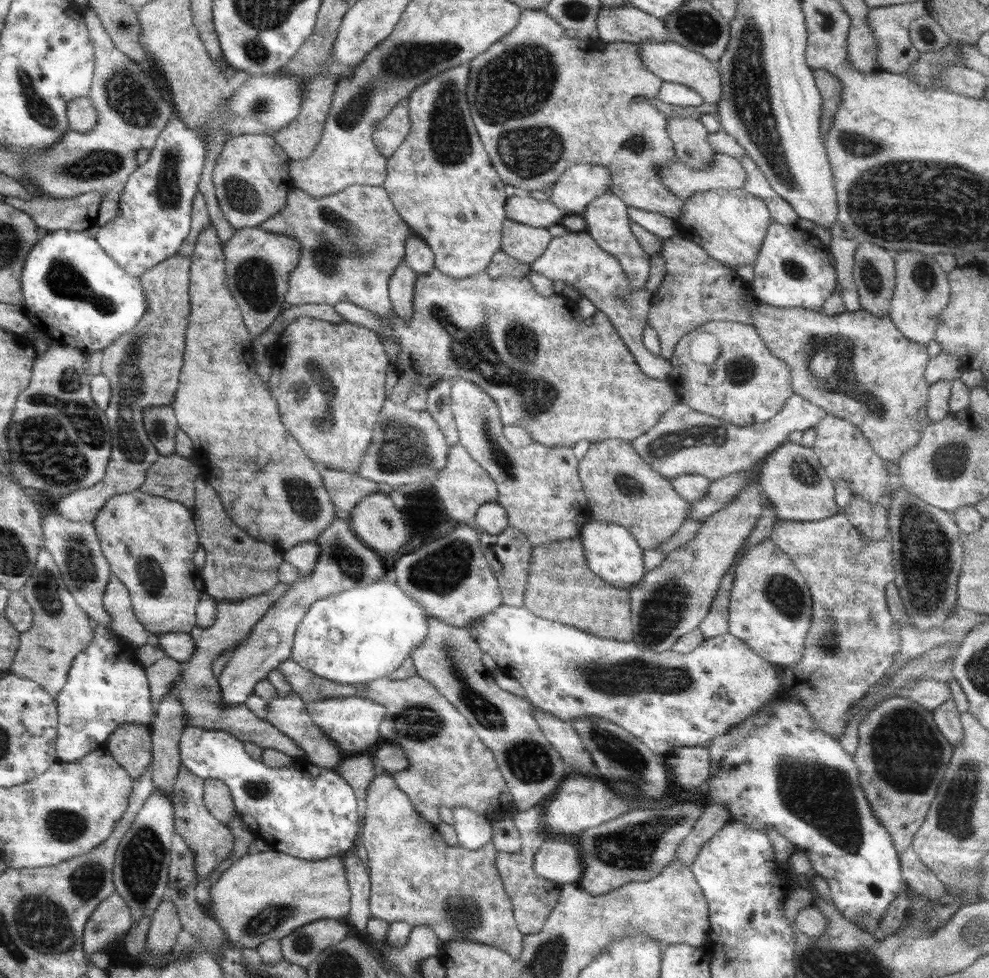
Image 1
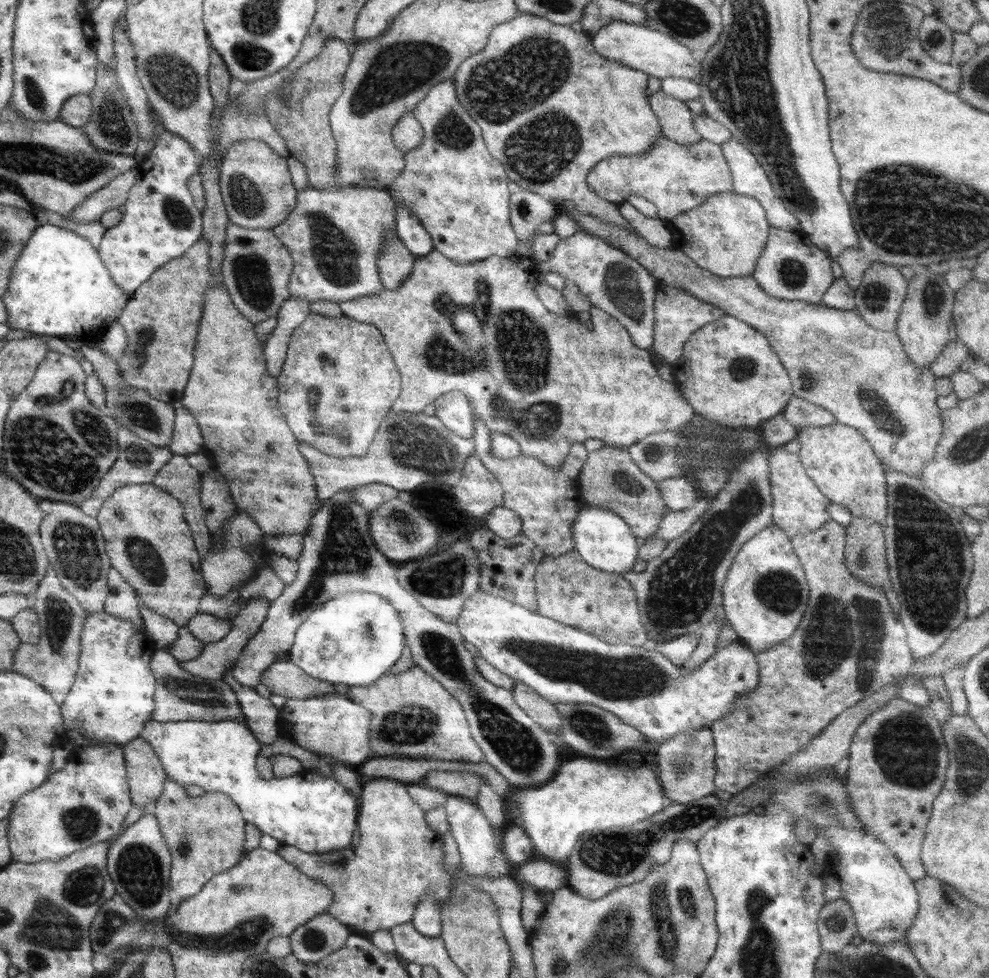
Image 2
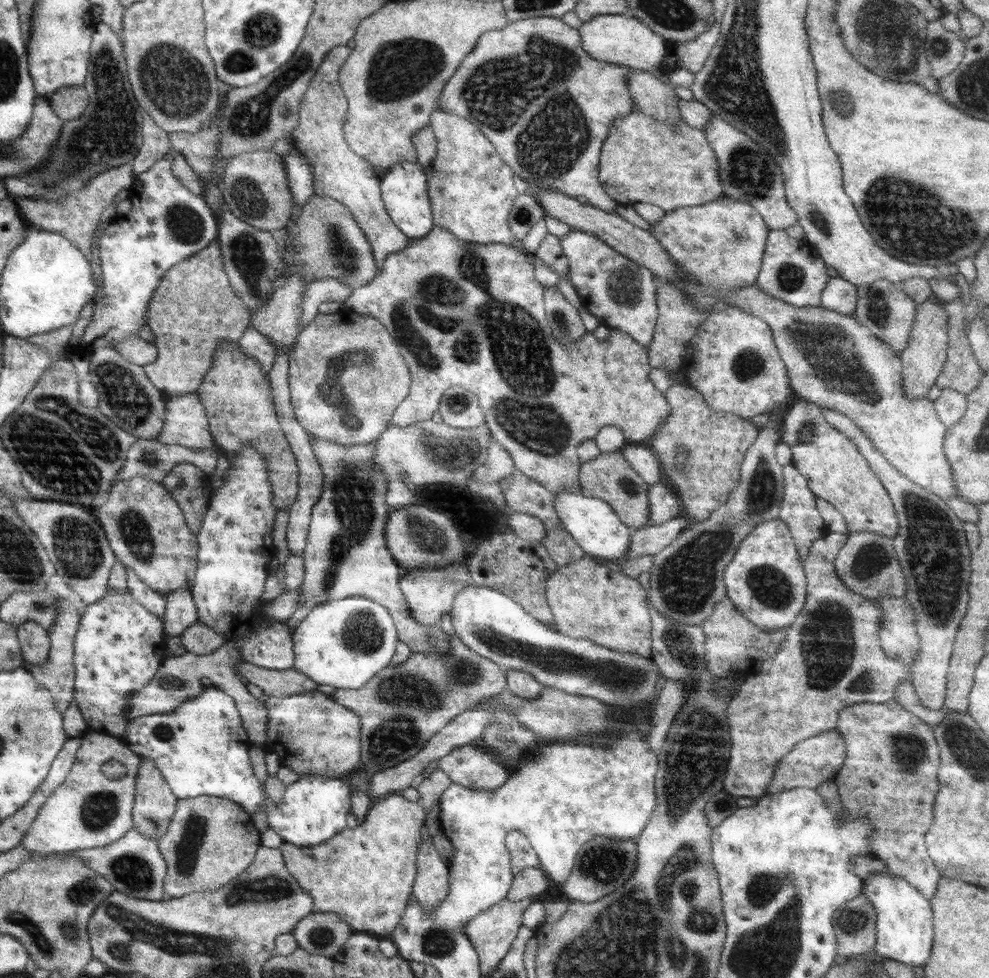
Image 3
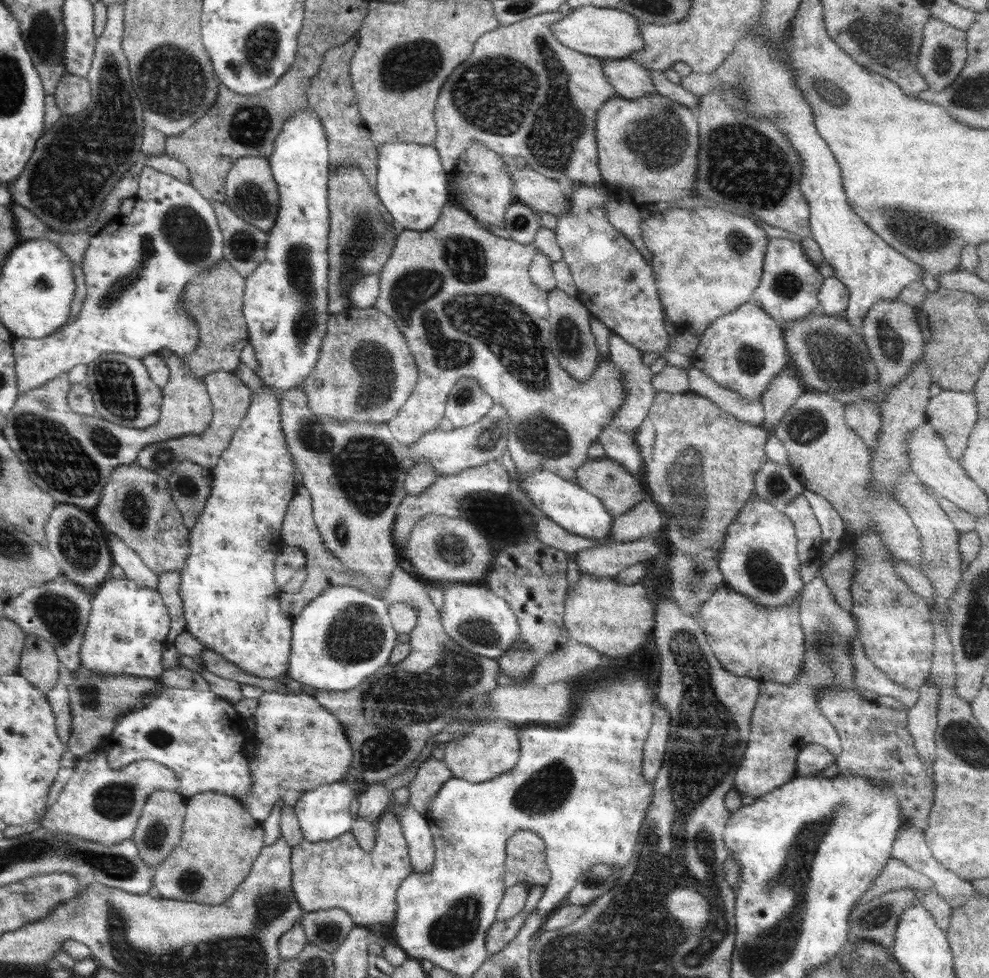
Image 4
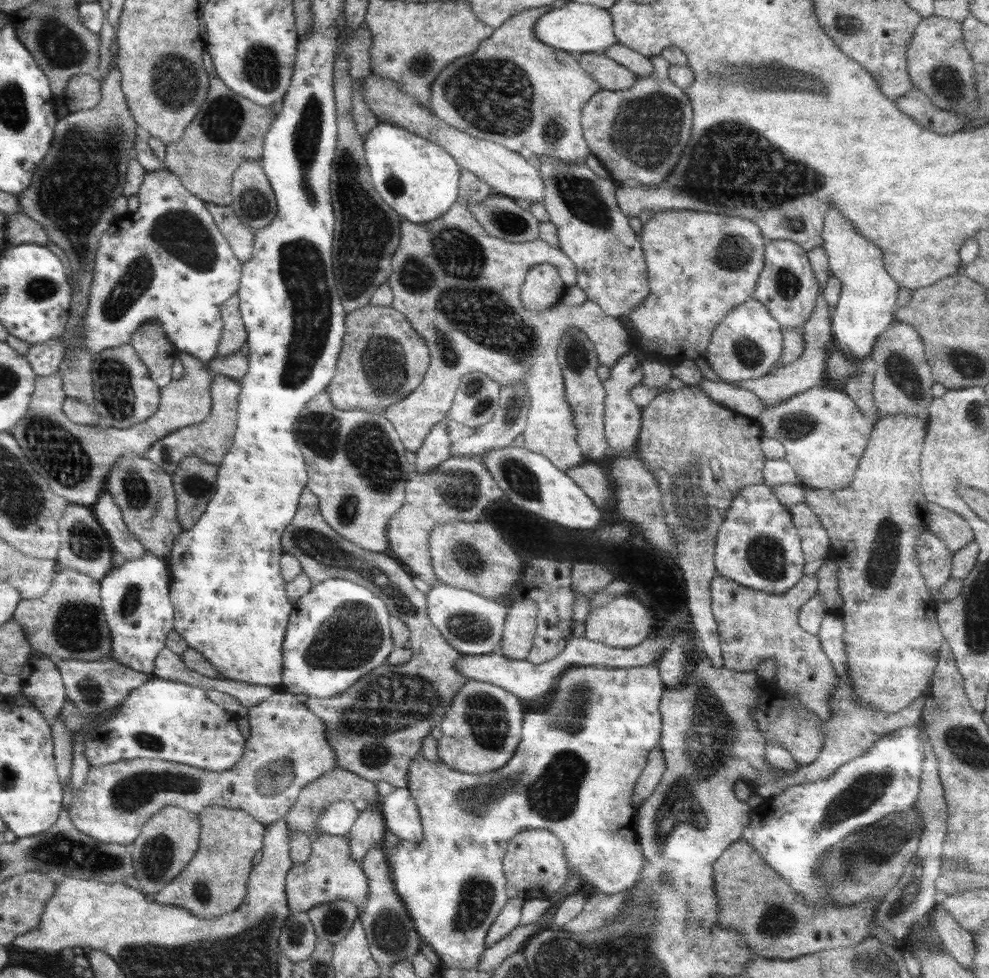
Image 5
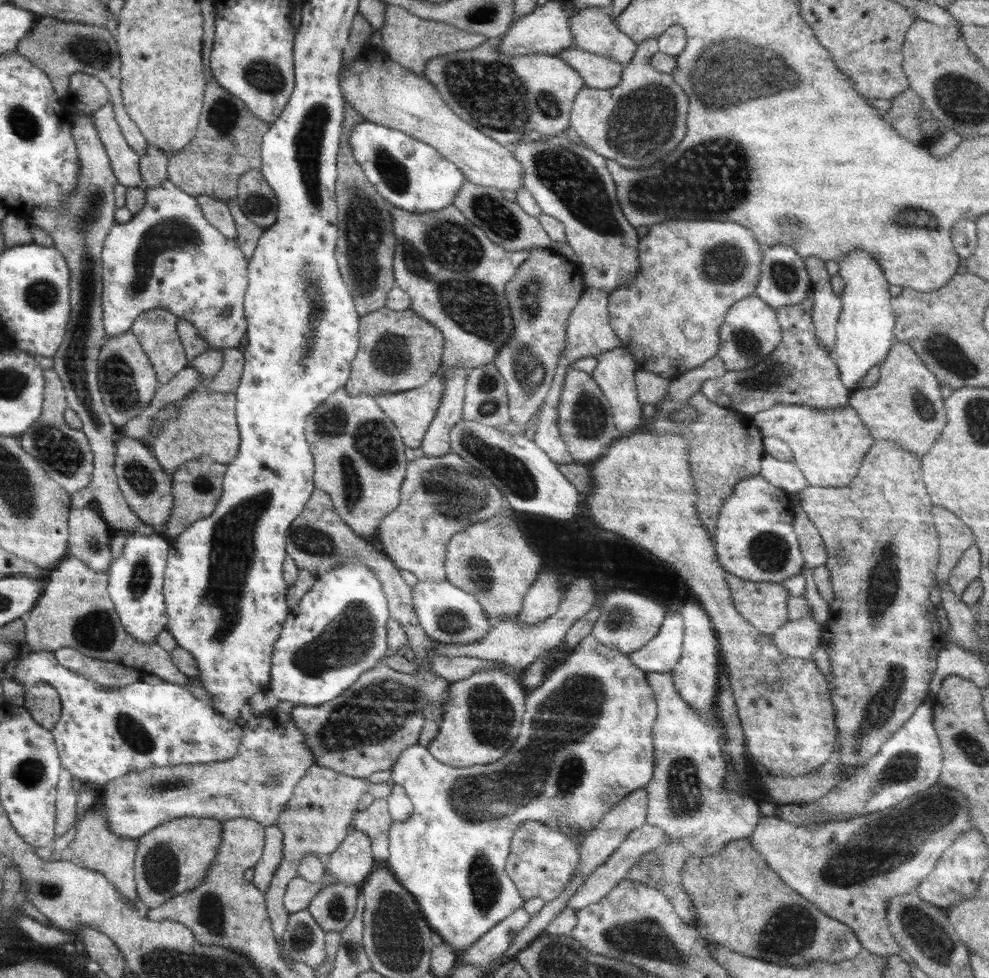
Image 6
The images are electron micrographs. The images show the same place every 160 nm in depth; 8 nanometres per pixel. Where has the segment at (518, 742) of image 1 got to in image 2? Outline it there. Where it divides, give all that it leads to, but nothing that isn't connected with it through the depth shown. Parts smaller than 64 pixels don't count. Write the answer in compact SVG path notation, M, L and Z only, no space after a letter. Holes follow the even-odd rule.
M349 489L339 490L327 498L322 506L313 514L310 526L303 534L304 542L300 552L297 577L294 582L285 585L280 597L269 603L268 613L260 626L258 633L250 639L241 652L235 666L232 668L233 677L244 686L254 688L260 683L260 677L270 664L286 657L296 639L296 632L300 624L305 621L317 606L324 605L328 600L336 599L345 594L373 593L378 594L398 613L400 622L404 623L407 647L411 650L412 661L424 673L435 678L442 686L461 704L462 710L468 721L472 739L484 753L485 761L496 768L514 789L529 789L549 781L557 771L560 764L558 748L546 730L538 726L514 700L511 690L503 689L487 681L480 675L474 663L474 656L464 647L464 638L455 623L442 621L436 615L424 609L414 596L408 594L400 586L397 579L397 566L388 560L374 544L369 531L370 513L359 505L349 493Z

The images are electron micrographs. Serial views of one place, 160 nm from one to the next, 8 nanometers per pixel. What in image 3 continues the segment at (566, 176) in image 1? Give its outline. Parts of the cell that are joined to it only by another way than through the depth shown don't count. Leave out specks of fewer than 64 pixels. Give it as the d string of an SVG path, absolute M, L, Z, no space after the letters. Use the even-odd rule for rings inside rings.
M638 110L614 122L610 136L606 138L601 149L598 182L616 203L637 206L641 202L646 202L659 206L665 212L685 206L702 206L720 199L724 194L718 159L703 130L688 126L683 121L676 126L664 124Z

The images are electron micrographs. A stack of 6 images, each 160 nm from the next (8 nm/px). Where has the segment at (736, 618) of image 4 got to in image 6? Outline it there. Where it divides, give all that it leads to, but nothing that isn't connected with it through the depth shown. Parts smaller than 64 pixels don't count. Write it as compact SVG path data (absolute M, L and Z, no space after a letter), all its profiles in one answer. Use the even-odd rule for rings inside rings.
M727 573L725 581L730 589L734 610L758 633L770 638L787 622L790 594L781 583L754 582Z

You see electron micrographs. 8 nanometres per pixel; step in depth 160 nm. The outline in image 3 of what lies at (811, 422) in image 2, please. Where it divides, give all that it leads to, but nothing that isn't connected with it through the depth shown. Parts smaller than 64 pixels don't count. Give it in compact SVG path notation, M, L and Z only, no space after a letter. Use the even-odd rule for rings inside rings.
M824 408L823 415L829 425L843 432L858 447L858 452L868 461L872 472L884 485L896 509L899 529L898 534L893 539L893 547L905 578L904 598L900 602L910 606L910 610L914 614L914 628L919 641L919 651L914 657L910 678L921 704L930 710L940 710L944 706L947 697L948 668L953 653L956 632L958 632L960 622L966 615L969 604L968 585L972 572L972 552L967 543L965 530L962 530L963 522L943 501L943 498L938 498L937 494L902 476L883 457L883 454L874 446L874 443L865 435L865 432L851 418L830 408Z

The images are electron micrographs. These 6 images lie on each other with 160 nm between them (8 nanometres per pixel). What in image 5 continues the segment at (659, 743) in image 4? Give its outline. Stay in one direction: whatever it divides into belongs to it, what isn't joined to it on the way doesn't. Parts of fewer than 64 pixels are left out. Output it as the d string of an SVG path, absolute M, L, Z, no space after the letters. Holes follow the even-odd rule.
M656 746L648 754L648 764L634 787L634 794L631 796L633 808L639 810L639 806L656 790L656 787L660 785L662 772L664 772L664 754L662 754L660 746Z

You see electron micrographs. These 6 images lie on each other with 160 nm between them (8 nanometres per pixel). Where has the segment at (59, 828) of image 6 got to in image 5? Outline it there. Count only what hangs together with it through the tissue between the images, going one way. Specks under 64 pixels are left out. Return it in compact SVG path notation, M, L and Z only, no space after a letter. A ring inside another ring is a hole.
M57 716L53 720L51 725L51 734L53 739L53 751L55 756L55 767L57 770L57 775L59 776L59 781L64 787L69 779L71 778L71 766L72 766L72 741L73 736L68 729L66 729L66 724L63 720Z

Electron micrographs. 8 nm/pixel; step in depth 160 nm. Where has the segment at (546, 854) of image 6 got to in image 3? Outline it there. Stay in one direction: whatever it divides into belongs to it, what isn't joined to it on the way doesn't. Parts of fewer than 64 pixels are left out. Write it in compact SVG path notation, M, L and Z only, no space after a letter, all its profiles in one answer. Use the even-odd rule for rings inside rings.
M518 831L509 832L505 836L505 845L509 850L509 868L512 876L526 868L540 868L537 852L525 834Z

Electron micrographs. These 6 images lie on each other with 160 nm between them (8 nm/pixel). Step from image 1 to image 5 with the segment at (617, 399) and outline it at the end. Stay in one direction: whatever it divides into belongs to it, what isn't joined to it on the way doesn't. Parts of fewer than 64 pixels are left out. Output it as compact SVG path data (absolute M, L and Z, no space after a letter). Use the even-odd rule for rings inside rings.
M460 201L455 202L441 217L430 222L418 224L402 218L400 232L399 247L391 263L392 274L387 280L393 292L391 307L410 321L412 328L426 341L430 351L430 364L420 386L404 400L395 402L383 412L397 430L405 449L416 452L434 423L448 419L447 412L451 409L461 376L479 372L487 374L488 378L496 381L500 388L514 388L520 383L522 390L526 392L531 405L527 414L527 425L522 433L525 440L524 447L543 454L556 468L564 472L585 462L585 456L577 441L573 414L565 399L566 390L557 361L557 348L564 333L571 326L575 326L592 341L598 363L610 368L629 352L629 334L617 318L607 315L596 302L588 298L576 306L559 304L552 308L538 308L532 314L530 308L526 310L520 297L526 273L534 265L553 264L558 269L565 286L571 287L577 282L575 264L562 253L562 250L550 246L539 238L530 242L514 243L488 234L468 210L467 205Z

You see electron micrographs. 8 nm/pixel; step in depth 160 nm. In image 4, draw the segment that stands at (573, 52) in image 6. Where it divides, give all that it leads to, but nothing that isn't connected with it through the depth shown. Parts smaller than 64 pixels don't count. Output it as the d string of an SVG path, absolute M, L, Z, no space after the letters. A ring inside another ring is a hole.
M632 58L603 60L602 70L620 97L632 100L658 93L649 75L650 70Z

